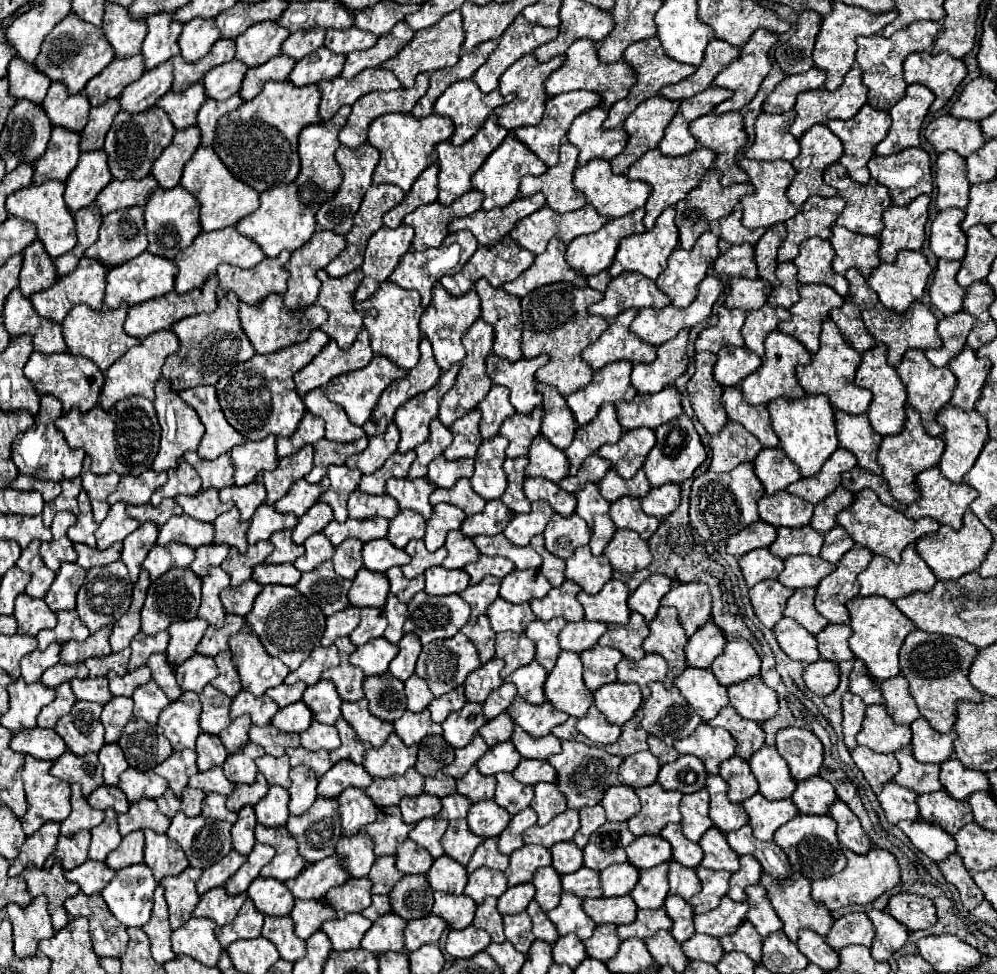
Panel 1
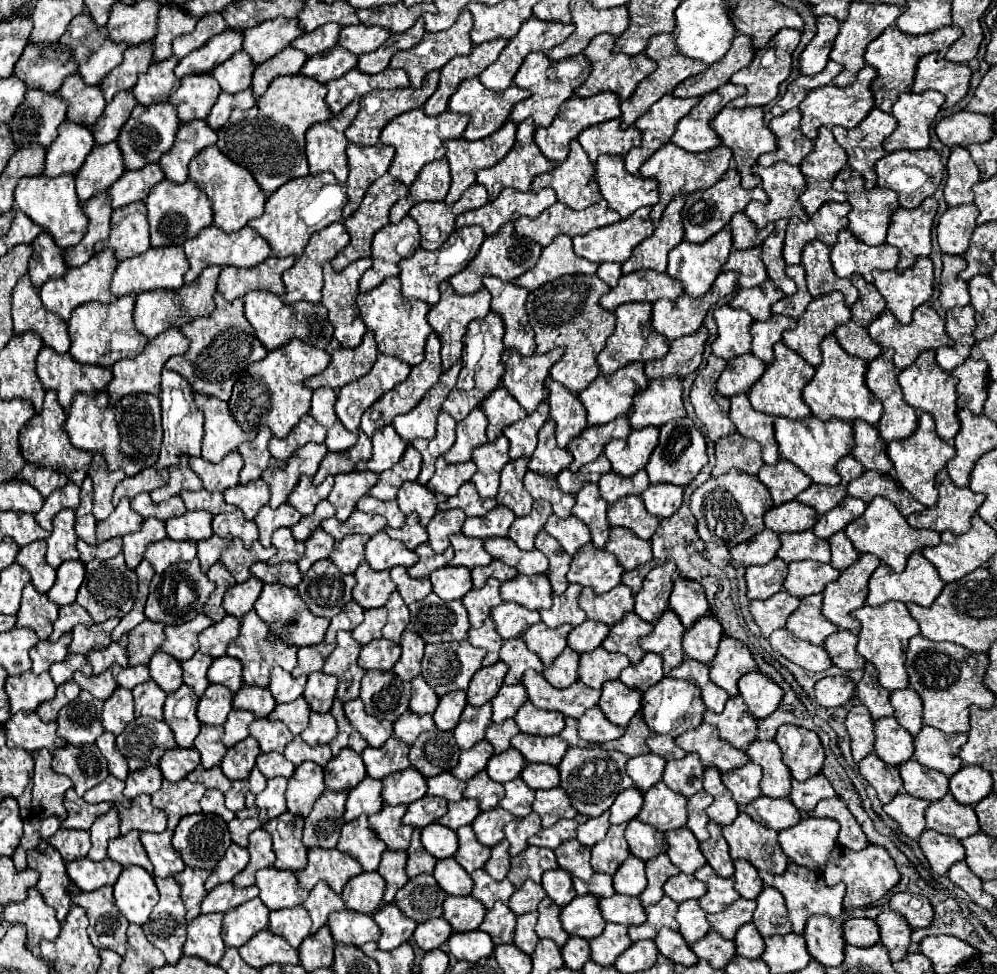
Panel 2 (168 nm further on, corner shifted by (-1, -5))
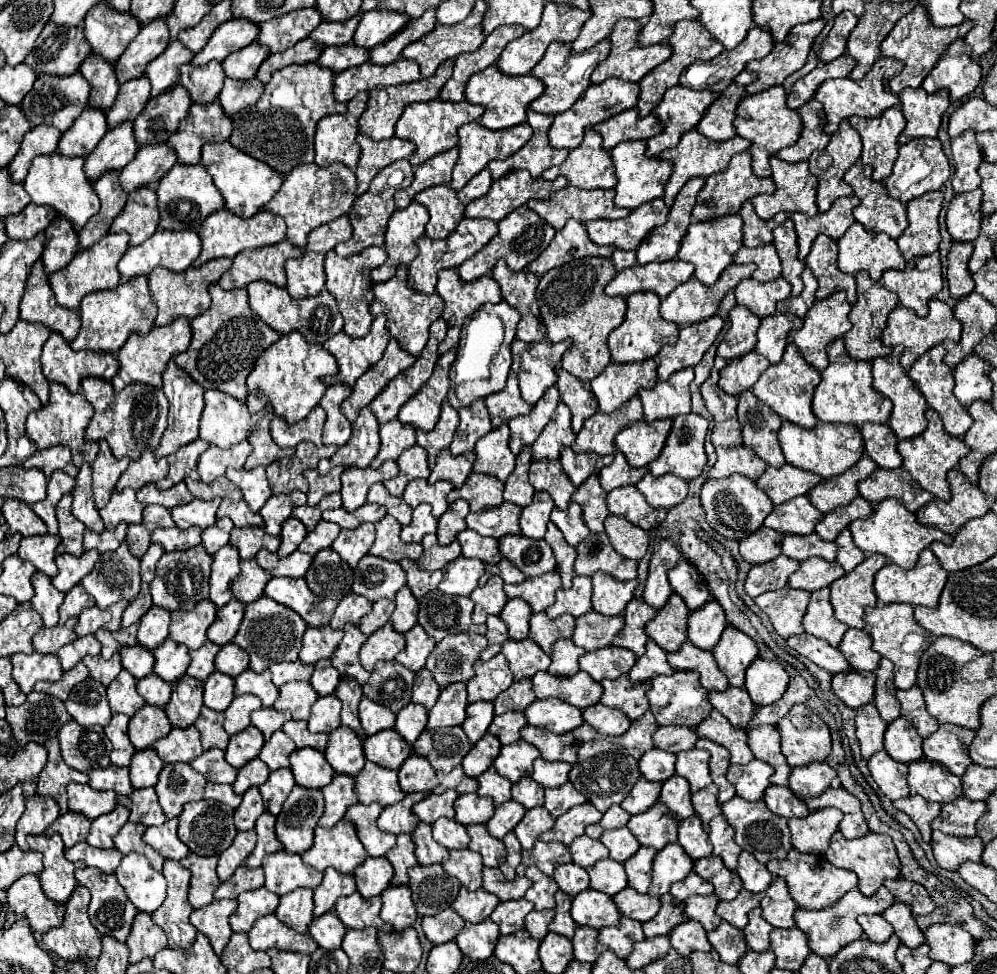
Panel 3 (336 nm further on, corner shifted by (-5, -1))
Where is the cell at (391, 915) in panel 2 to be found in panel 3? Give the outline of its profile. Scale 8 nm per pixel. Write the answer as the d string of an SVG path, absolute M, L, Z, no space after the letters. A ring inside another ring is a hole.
M388 886L382 892L382 920L390 922L394 930L404 930L414 926L418 914L412 902L412 892L408 886Z

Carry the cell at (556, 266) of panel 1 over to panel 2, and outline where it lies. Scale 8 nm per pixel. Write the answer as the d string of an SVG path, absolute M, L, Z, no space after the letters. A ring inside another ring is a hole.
M556 236L550 246L542 250L542 256L538 258L536 266L522 274L520 278L512 280L512 284L526 288L528 292L534 292L542 284L564 276L564 274L596 274L598 264L582 260L572 250L572 238L570 236Z

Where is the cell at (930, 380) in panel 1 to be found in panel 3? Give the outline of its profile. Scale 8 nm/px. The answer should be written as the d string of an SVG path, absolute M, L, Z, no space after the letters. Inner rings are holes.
M938 344L938 346L934 346L934 348L930 348L928 352L924 352L924 354L920 356L920 360L914 362L914 366L912 366L912 370L910 370L908 374L910 374L910 378L916 382L916 386L922 390L922 394L924 394L928 406L934 408L934 410L940 414L940 418L942 418L942 422L944 422L944 430L946 430L950 436L954 436L954 438L962 438L962 436L968 432L968 428L972 426L972 418L970 418L970 414L966 412L966 406L960 404L960 402L956 400L956 396L952 394L954 376L952 376L952 368L944 364L944 356L946 356L946 348L944 348L942 344Z

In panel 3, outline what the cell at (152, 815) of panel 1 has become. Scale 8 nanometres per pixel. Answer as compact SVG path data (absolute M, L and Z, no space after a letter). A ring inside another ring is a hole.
M154 788L134 790L130 796L118 796L118 802L130 810L130 822L142 822L146 826L160 826L166 822Z

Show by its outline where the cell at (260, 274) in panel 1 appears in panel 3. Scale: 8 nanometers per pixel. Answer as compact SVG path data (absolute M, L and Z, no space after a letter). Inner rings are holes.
M282 240L278 244L270 244L266 248L254 248L240 252L234 258L234 264L230 270L222 274L218 284L224 290L244 288L254 280L268 280L276 286L286 286L286 260L302 256L302 248L294 248L288 240Z

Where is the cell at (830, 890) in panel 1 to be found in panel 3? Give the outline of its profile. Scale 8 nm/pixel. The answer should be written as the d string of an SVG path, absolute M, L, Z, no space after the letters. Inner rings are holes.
M836 832L830 840L830 848L826 852L826 860L838 868L848 868L858 874L858 890L864 896L872 896L888 878L898 878L900 876L900 860L896 854L896 848L892 844L892 838L886 834L874 834L870 832L868 836L856 838L856 840L846 840L842 832Z

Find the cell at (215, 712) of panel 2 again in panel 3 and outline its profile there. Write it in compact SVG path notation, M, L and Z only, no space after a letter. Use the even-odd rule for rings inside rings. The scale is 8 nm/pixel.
M212 672L204 682L204 704L212 710L224 712L232 700L234 700L234 678L222 672Z

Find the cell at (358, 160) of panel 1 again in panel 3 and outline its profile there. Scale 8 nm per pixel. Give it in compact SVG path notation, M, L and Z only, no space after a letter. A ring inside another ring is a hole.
M358 134L358 144L362 148L360 162L356 168L356 178L358 178L356 192L358 192L358 196L368 190L368 184L382 168L386 168L388 164L392 164L396 160L410 158L410 154L416 150L412 142L396 138L396 136L380 142L380 140L370 140L368 136Z

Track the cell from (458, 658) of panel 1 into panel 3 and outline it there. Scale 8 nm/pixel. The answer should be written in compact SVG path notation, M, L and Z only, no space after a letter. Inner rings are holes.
M462 632L456 636L446 636L428 656L426 668L434 674L434 680L442 688L454 682L468 682L474 676L472 666L484 648L486 638L482 634Z

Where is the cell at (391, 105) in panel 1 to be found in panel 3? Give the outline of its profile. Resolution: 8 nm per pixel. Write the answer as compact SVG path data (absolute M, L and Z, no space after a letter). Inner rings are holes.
M446 60L440 64L440 68L436 70L436 74L432 78L420 78L416 82L408 82L408 84L398 84L397 86L388 86L388 88L374 88L370 92L370 102L366 112L360 116L360 132L366 134L372 140L384 140L394 136L394 126L402 114L402 110L412 104L412 102L428 102L438 98L442 86L448 82L448 78L452 76L452 68L454 68L454 60Z

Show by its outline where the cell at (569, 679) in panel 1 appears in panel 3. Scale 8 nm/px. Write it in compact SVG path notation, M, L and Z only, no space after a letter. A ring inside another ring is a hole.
M558 640L554 642L554 648L552 648L552 664L548 668L550 674L554 676L572 676L576 674L580 668L578 668L578 658L584 654L582 648L574 646L572 640Z

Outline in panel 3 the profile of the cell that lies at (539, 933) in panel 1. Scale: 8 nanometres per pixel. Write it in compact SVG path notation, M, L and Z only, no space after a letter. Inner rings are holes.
M558 890L556 892L556 918L550 924L550 932L562 934L566 938L574 936L576 924L574 924L572 916L570 916L570 904L572 904L572 896L566 896L566 892Z

